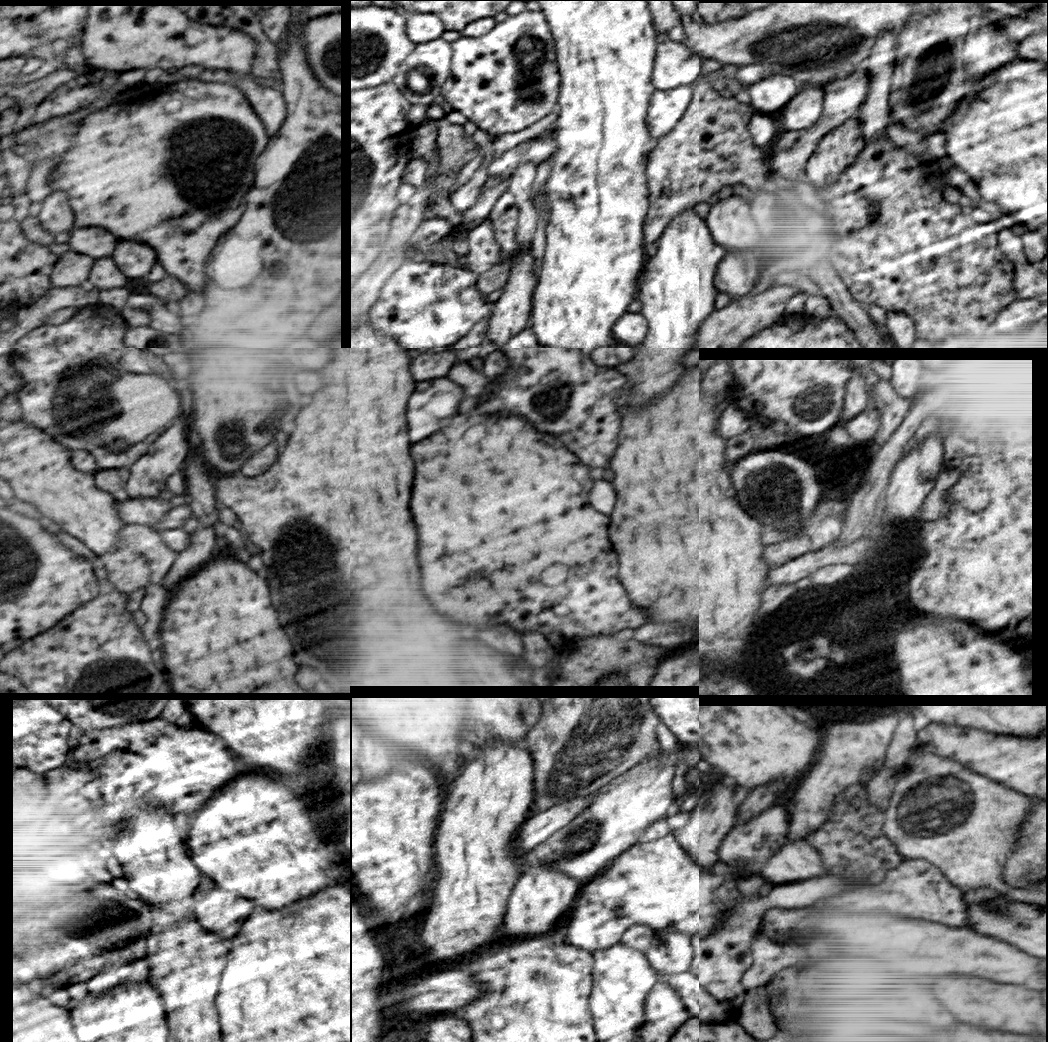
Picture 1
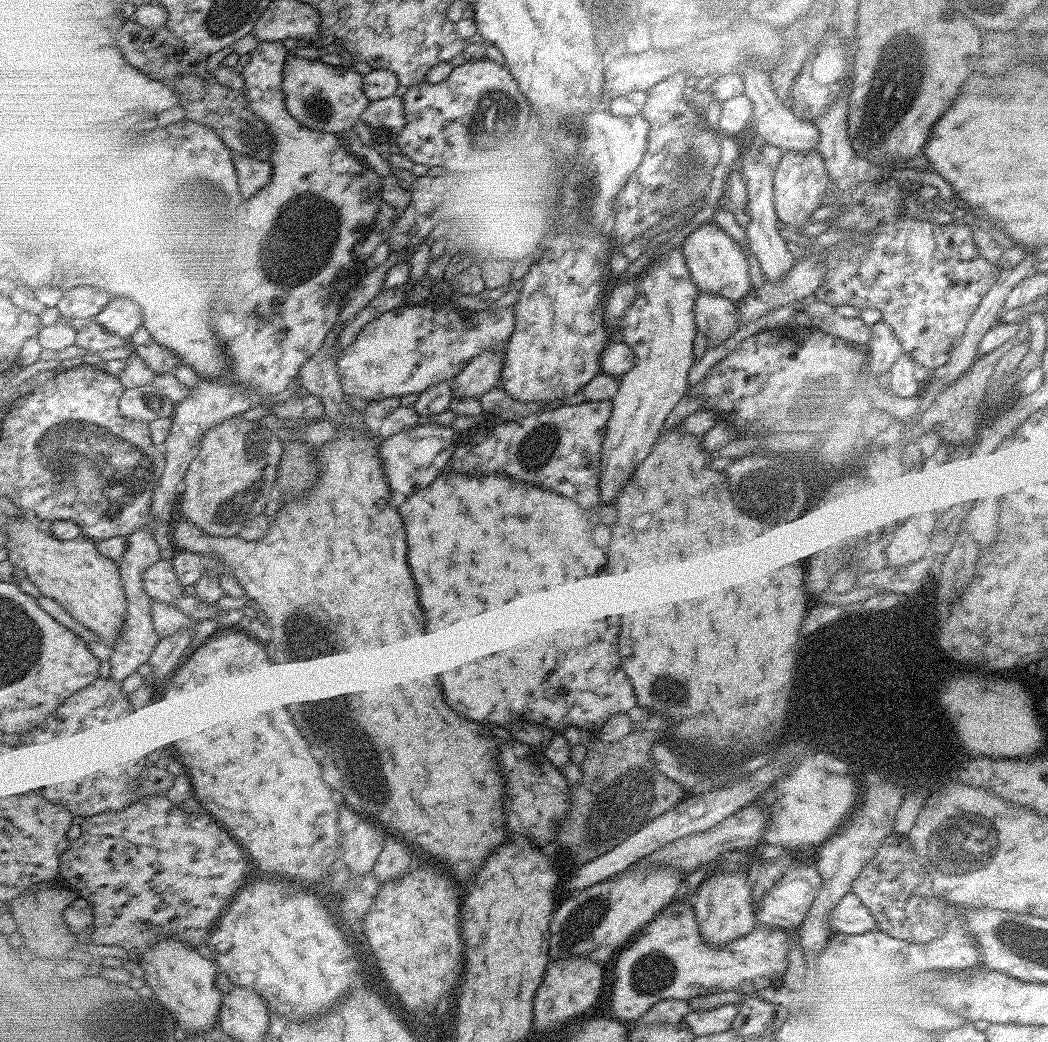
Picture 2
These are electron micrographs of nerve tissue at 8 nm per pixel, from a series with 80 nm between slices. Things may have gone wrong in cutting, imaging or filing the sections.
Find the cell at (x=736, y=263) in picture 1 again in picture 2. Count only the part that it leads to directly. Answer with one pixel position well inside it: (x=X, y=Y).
(x=717, y=318)

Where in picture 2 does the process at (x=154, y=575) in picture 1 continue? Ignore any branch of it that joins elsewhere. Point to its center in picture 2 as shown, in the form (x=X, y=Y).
(x=165, y=619)

